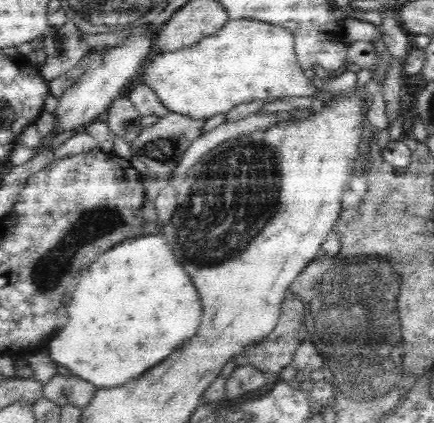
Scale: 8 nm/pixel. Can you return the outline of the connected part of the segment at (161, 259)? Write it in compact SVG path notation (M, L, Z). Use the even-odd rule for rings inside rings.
M162 234L134 238L130 242L122 242L122 246L110 248L84 270L74 294L70 295L70 302L64 304L68 304L65 306L68 308L68 324L49 342L49 354L58 365L65 366L72 374L98 387L120 386L138 378L150 366L162 362L164 356L172 354L178 346L192 338L198 332L202 318L202 303L192 286L192 279L174 258Z

